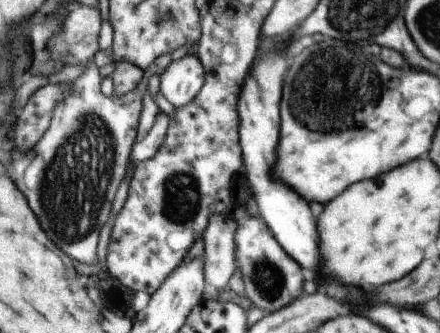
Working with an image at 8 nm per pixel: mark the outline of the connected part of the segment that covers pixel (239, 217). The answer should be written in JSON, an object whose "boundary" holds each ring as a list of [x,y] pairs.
{"boundary":[[[237,207],[234,219],[239,223],[239,229],[235,234],[237,267],[243,273],[246,297],[253,305],[263,310],[268,316],[291,305],[299,297],[303,297],[306,294],[303,282],[308,276],[303,273],[297,259],[291,257],[285,251],[285,247],[279,245],[279,241],[271,233],[271,229],[261,219],[253,217],[245,207]]]}

